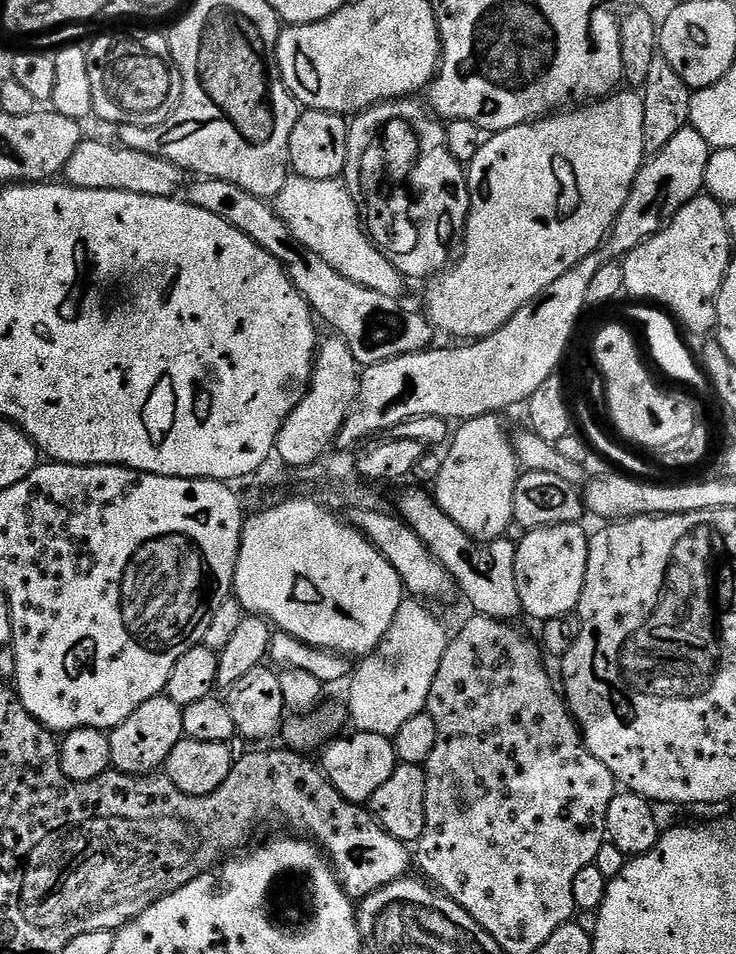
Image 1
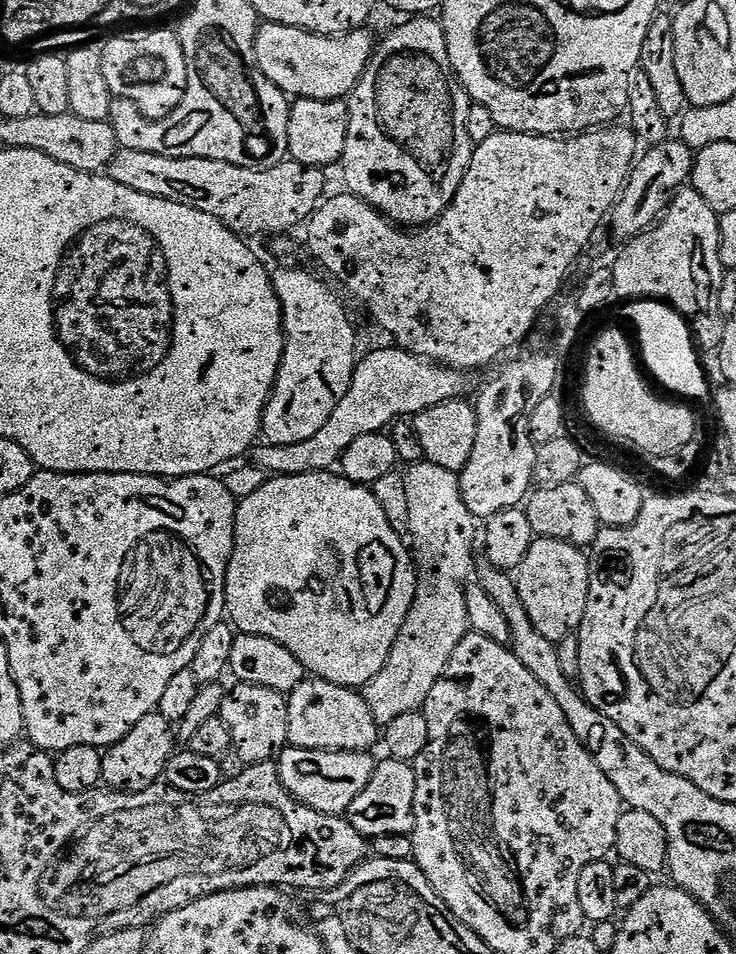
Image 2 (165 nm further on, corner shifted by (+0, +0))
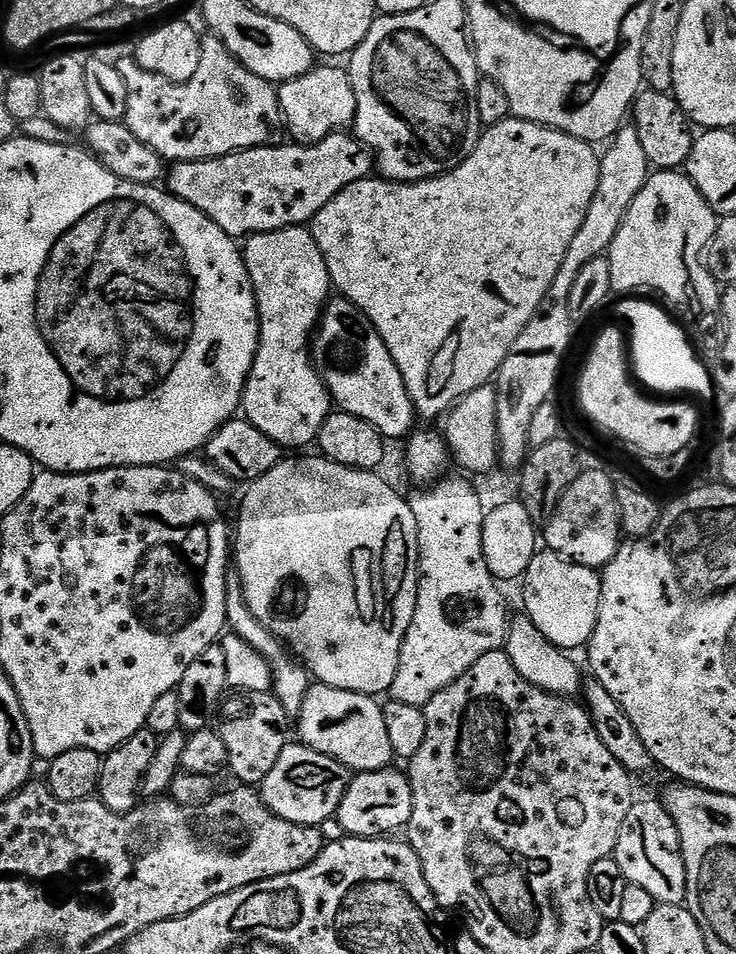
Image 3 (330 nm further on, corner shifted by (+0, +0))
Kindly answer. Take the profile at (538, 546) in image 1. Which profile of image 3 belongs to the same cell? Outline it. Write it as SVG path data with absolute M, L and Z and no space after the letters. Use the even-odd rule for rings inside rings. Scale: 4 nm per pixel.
M547 550L537 551L522 579L523 611L546 634L554 646L565 650L583 649L594 634L600 605L601 573L595 568L570 562L564 556Z

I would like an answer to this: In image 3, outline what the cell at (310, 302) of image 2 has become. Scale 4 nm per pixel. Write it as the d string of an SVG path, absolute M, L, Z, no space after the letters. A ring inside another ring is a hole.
M304 226L249 236L243 241L242 251L250 282L254 286L260 319L260 341L254 366L244 387L242 412L255 428L266 434L266 438L278 442L281 449L304 450L311 440L313 443L319 437L326 418L334 408L332 396L316 371L310 351L310 337L315 333L320 315L324 313L324 306L333 291L332 279L326 270L326 258L322 258L322 250L318 250L315 235Z

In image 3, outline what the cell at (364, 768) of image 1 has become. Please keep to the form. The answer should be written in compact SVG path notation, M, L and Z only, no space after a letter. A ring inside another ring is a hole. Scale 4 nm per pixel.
M289 742L284 745L282 754L278 754L274 770L266 774L258 791L264 797L264 805L274 814L278 814L278 818L286 818L286 822L295 824L324 826L340 809L349 779L350 769L344 764L339 764L326 754L310 750L305 744Z

